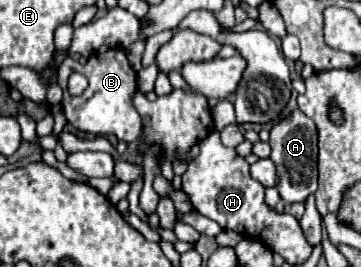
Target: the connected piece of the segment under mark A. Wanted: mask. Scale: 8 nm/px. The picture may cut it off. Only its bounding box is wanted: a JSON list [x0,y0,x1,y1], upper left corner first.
[270,109,318,203]

